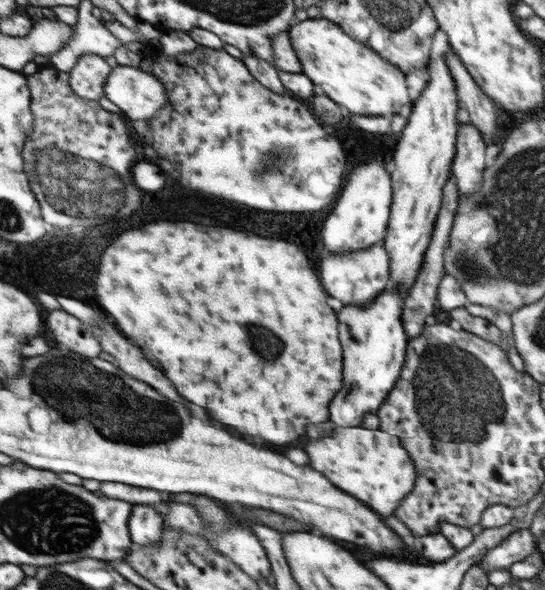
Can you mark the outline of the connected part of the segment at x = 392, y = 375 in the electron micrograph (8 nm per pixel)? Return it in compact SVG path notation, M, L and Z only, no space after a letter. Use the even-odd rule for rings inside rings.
M391 284L367 306L345 307L339 311L339 331L343 331L343 347L347 347L347 383L343 383L343 391L331 401L331 421L337 427L363 425L365 413L377 412L399 380L407 347L407 337L401 325L399 290Z

